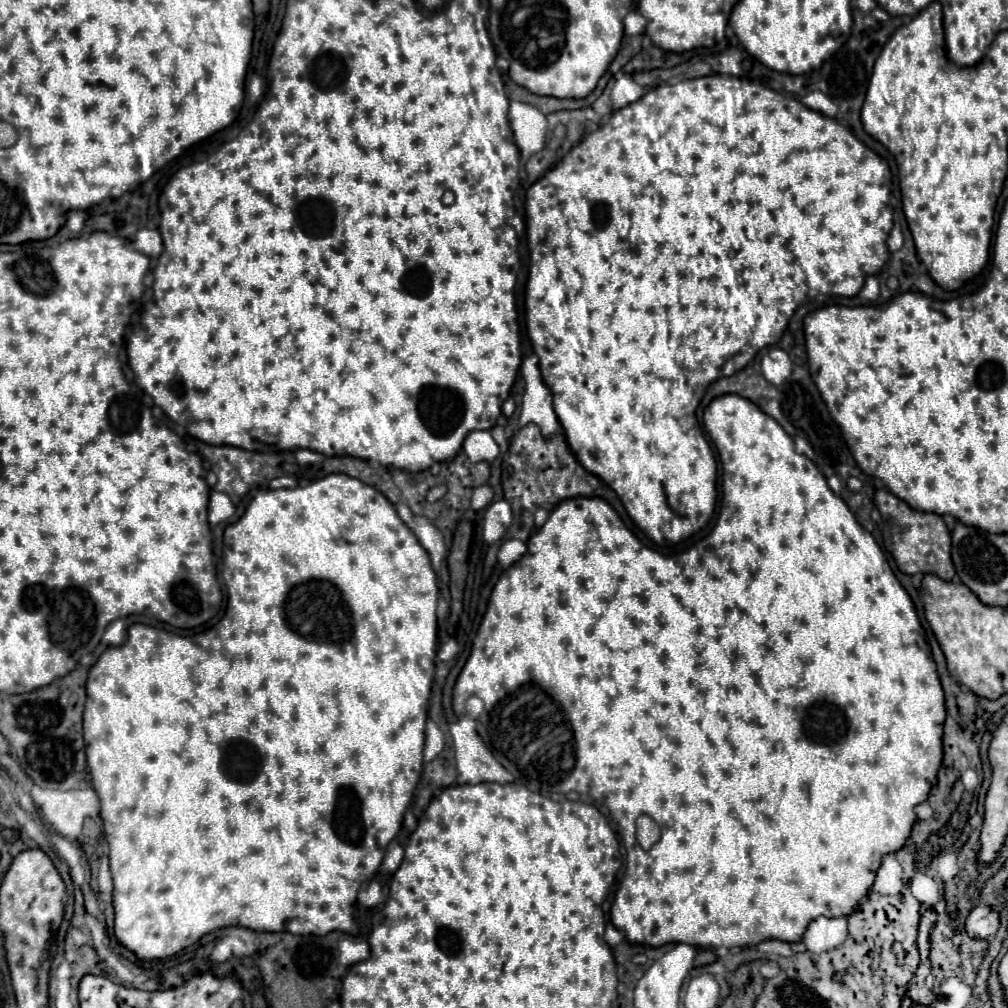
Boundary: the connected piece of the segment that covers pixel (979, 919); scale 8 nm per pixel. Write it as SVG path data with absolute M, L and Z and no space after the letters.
M978 905L966 917L966 933L972 939L988 939L998 931L998 915L984 905Z

